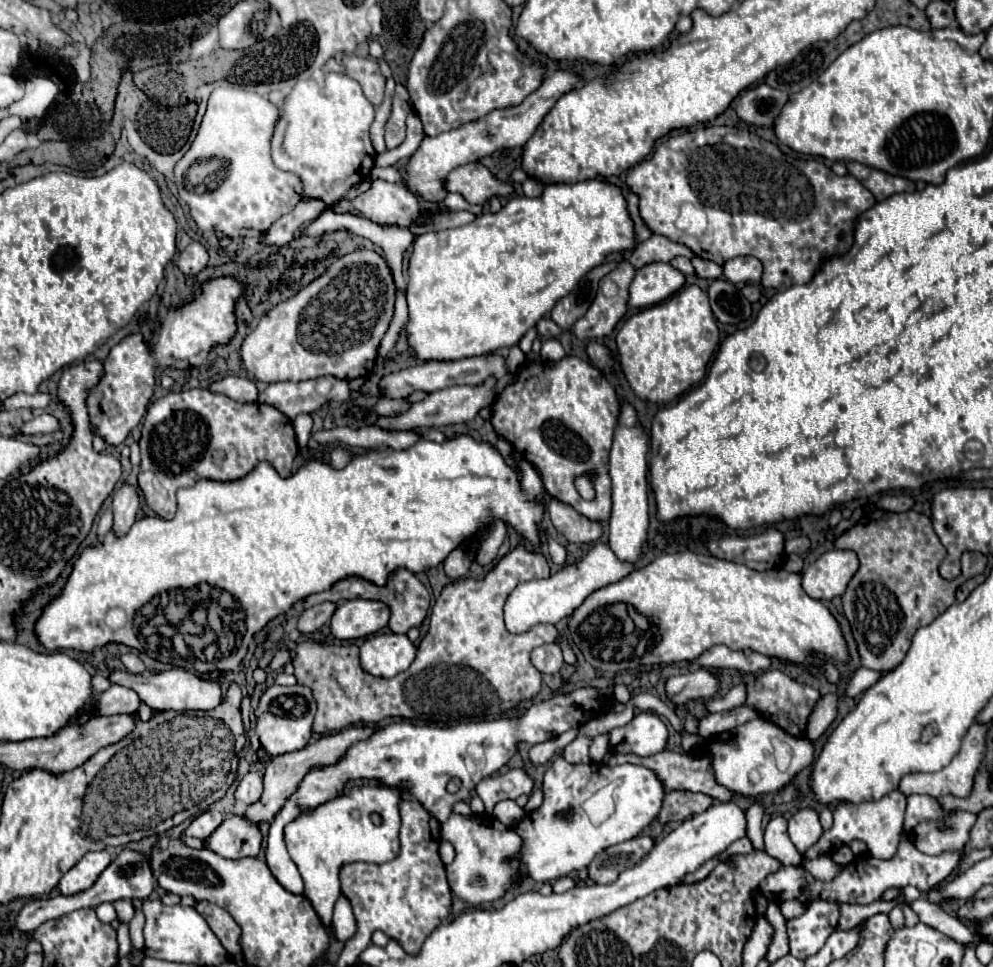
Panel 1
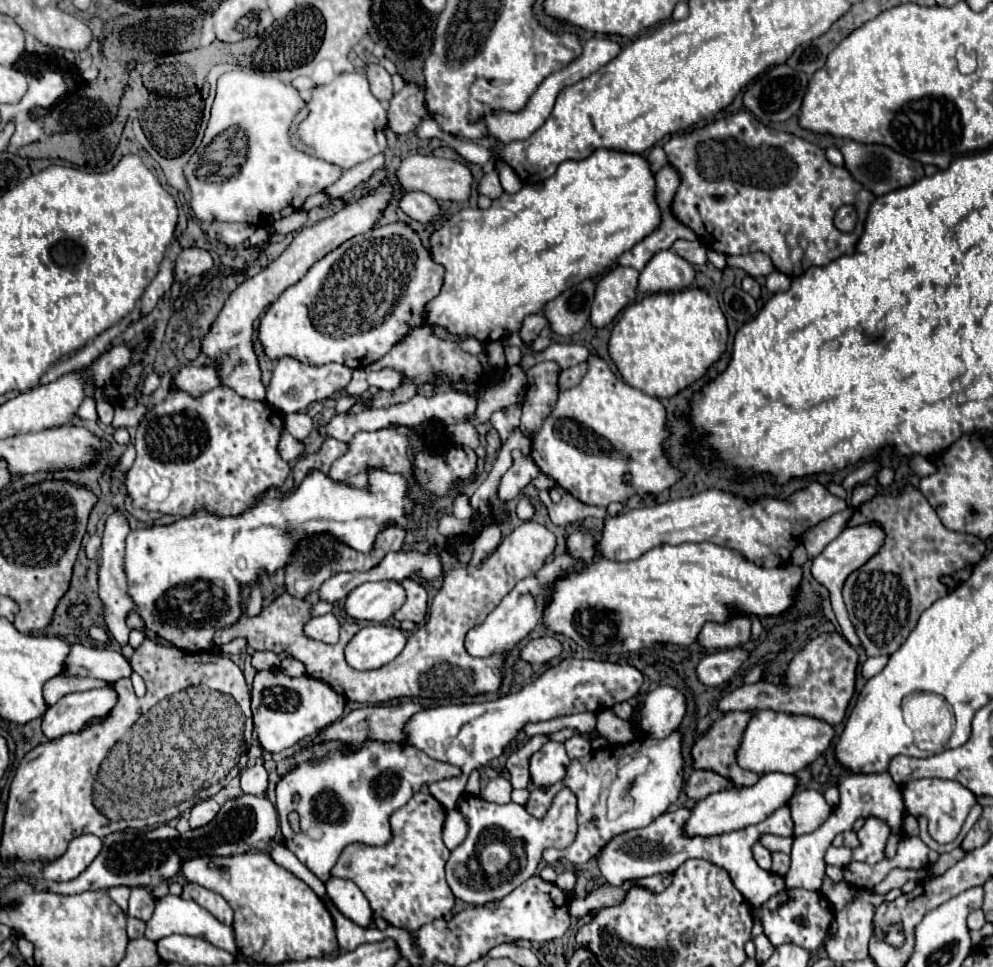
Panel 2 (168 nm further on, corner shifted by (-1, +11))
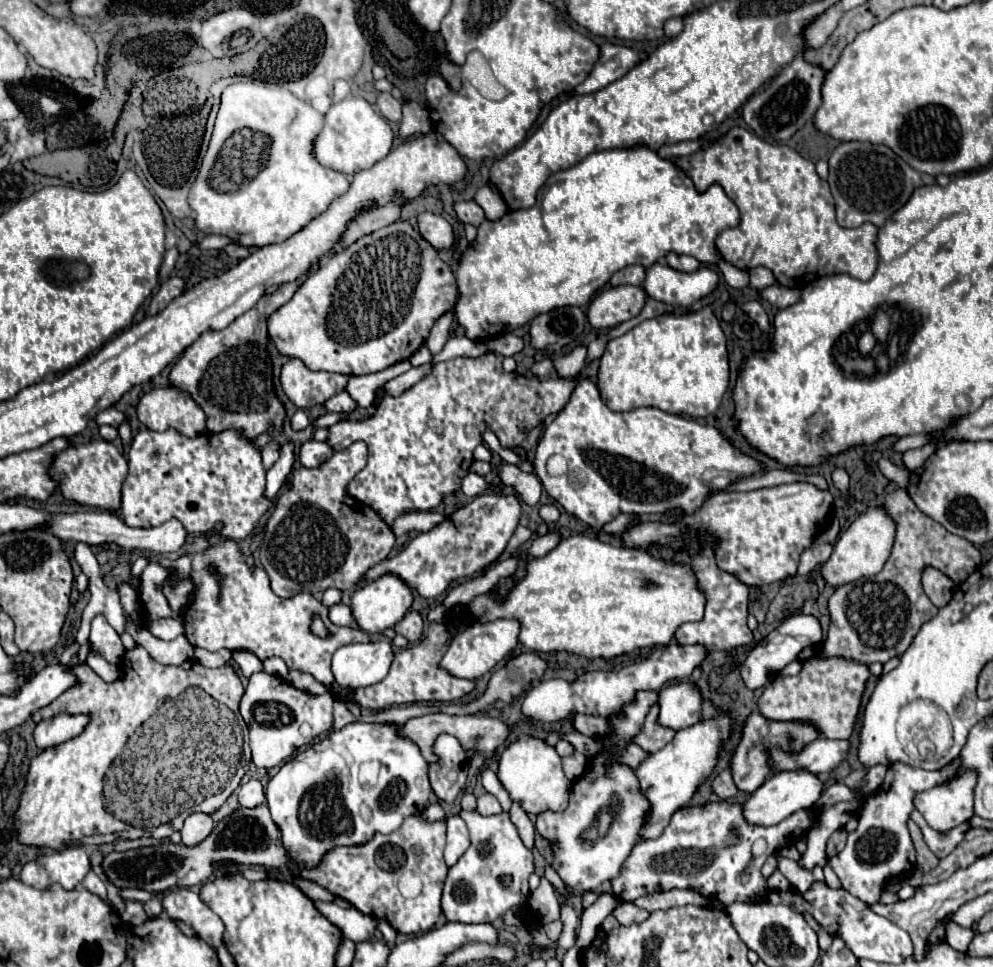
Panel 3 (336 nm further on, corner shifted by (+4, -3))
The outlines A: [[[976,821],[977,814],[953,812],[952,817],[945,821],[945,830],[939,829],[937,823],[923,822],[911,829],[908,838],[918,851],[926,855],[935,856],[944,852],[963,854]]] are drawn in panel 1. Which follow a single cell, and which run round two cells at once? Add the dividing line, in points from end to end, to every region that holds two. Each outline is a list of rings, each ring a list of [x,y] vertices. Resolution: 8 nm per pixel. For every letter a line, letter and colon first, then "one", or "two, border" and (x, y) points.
A: one

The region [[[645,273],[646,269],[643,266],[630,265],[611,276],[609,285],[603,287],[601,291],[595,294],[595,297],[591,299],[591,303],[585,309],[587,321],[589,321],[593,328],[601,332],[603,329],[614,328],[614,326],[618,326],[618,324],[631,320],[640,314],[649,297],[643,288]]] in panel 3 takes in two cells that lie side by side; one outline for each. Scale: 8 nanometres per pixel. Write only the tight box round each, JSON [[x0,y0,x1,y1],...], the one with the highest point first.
[[609,265,646,287],[585,285,648,332]]

